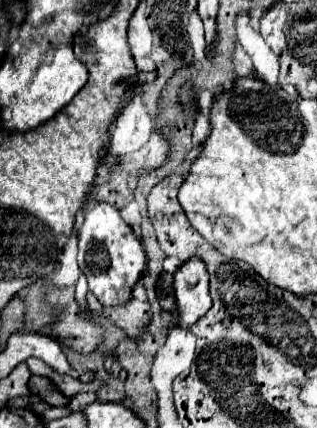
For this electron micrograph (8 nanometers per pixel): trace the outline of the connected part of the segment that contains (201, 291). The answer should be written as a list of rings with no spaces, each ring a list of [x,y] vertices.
[[[200,259],[186,261],[174,275],[174,297],[176,297],[176,325],[194,325],[210,307],[212,299],[208,293],[208,271]]]

